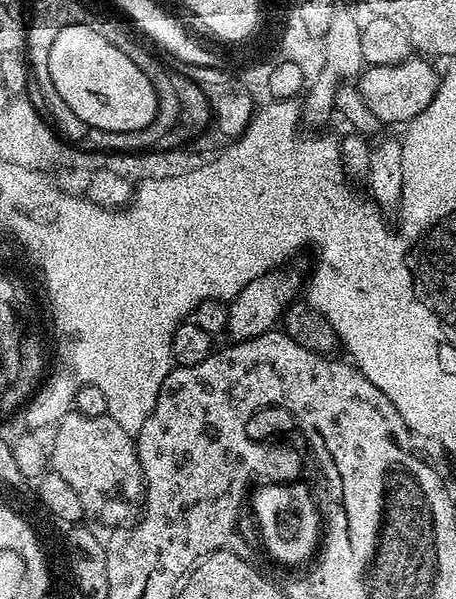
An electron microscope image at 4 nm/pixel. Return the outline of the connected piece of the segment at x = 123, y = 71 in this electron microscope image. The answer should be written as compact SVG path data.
M86 22L62 26L56 34L48 52L48 76L60 100L92 129L136 132L151 125L157 115L156 90L148 77L112 40L104 40Z

